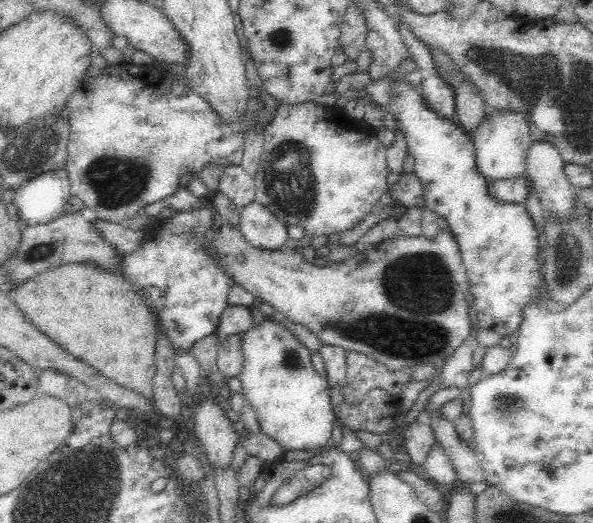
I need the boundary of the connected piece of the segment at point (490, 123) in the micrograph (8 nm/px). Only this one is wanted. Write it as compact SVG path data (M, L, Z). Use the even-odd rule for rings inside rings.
M489 107L481 124L473 130L472 137L477 170L488 180L488 183L494 182L494 180L515 179L524 176L527 152L532 142L528 118L524 112L497 110Z

